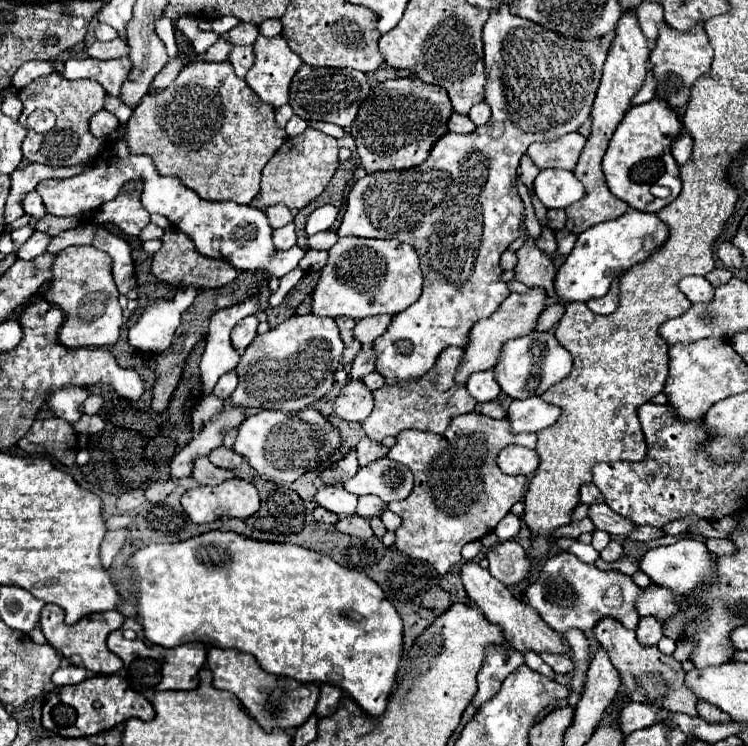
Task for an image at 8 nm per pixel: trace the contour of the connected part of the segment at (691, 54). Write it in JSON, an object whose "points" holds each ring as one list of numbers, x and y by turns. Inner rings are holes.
{"points":[[666,23,659,29,659,36,656,40,656,46,651,50,651,62,655,64,653,72,647,73,643,88,637,92,637,96,633,98,633,104,643,104,655,98,655,88,657,88,657,98,663,98,671,104,671,108,681,108,687,104,689,100,689,92,693,82,707,74,711,68,711,60,713,60,713,48,709,44,709,38,703,30,703,26,697,26,693,32,678,32],[659,84,659,86,657,86]]}

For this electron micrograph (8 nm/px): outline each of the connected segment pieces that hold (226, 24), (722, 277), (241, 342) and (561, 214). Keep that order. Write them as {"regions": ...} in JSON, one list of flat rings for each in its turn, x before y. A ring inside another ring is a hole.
{"regions":[[[223,16,223,18,217,18,215,22,213,22,213,30,215,33,221,34,221,36,225,36,235,24,237,24,239,20,237,18,231,18,231,16]],[[715,268,713,272,709,272,705,278,713,284,713,286,721,286,721,284,727,284,731,280,731,272,725,270,725,268]],[[247,316,243,318,231,332,231,342,233,346,243,354,245,348,253,342,253,338,257,336,257,326,259,326,259,320,255,316]],[[549,210,547,220,549,220,551,230,563,230,565,228,565,210]]]}

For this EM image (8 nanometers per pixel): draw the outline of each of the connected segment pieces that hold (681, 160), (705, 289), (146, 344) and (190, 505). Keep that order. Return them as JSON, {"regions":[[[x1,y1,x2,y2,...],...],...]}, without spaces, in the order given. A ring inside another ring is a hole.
{"regions":[[[683,132,677,140,675,140,675,144,673,144,673,156,675,156,675,160,677,160,677,164,679,166,683,166,687,160,689,160,689,156,691,156,691,150,693,150,693,140,691,140,691,136,687,134,687,132]],[[687,276,679,282,681,292,695,304,695,302,711,302,715,296,715,288,703,276]],[[191,286,176,292,173,300,157,300,147,306,139,316,137,324,129,330,129,344,143,352,163,352,171,346,171,336,175,334,181,314,189,308,199,294]],[[241,478,227,480,217,488,197,486,187,490,181,498,181,504,189,518,197,524,219,520,221,516,229,518,249,518,259,510,257,488]]]}

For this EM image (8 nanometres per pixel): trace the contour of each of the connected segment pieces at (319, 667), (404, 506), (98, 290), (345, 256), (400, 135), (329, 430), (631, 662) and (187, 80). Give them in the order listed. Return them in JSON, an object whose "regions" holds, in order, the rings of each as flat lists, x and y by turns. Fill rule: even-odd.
{"regions":[[[213,530,213,532,205,532,201,536,183,540,183,542,175,542,175,544,149,544,141,550,137,550,131,558,127,558,125,562,133,574,131,580,135,582,135,600,137,600,137,614,145,632,145,638,153,644,159,646,181,646,185,642,203,642,209,646,217,646,217,648,237,648,241,652,247,652,251,656,257,658,259,666,269,672,269,674,277,674,277,676,289,676,295,680,303,680,303,682,317,682,317,684,333,684,343,688,357,704,361,704,361,708,365,712,369,712,371,716,379,716,385,706,387,706,387,698,391,694,391,688,395,684,395,674,399,668,399,660,401,660,401,652,403,652,403,622,401,616,397,614,397,610,393,608,393,604,385,598,383,590,379,588,379,584,375,580,371,580,369,576,365,576,363,572,339,566,335,560,331,560,329,556,321,554,321,552,313,552,313,550,305,550,301,546,295,544,273,544,273,542,259,542,259,540,251,540,243,534,237,532,221,532,221,530]],[[477,412,455,416,443,434,421,430,401,432,387,456,413,470,415,488,405,500,387,504,403,520,395,532,395,546,411,558,429,562,439,574,447,574,459,566,463,562,463,544,481,540,481,536,493,532,499,520,523,496,527,478,507,476,497,466,497,454,511,444,535,449,537,435,513,434,507,418,493,420]],[[69,246,61,250,53,262,53,278,45,294,45,300,59,306,65,314,63,326,59,330,61,344,69,348,113,346,119,340,123,324,117,296,119,292,111,276,109,254,93,246]],[[339,238,329,250,329,262,321,270,319,284,313,290,313,314,351,316,361,320,375,314,399,314,421,296,423,276,417,252,399,240,375,238]],[[395,78,381,82,359,108,351,136,357,144,361,166,371,172,407,170,427,160,433,144,449,132,447,122,453,114,447,90,425,84,419,78]],[[305,408,297,414,263,410,259,414,247,416,237,430,237,440,233,450,247,458,247,462,269,480,277,484,291,484,309,470,315,470,319,462,327,460,341,448,341,432,333,426,319,410]],[[603,620,601,624,597,624,597,630,593,632,599,644,609,652,609,658,613,666,619,670,621,684,627,690,631,700,645,702,645,704,657,704,671,712,683,712,689,716,697,714,697,696,685,684,685,670,673,656,661,654,657,646,641,646,633,630,627,630,625,626,613,620]],[[189,62,167,88,147,92,127,122,127,144,133,154,149,154,161,174,179,176,203,200,233,200,237,204,251,204,257,196,261,170,285,138,285,130,275,122,275,108,259,100,247,82,235,76,231,62]]]}

